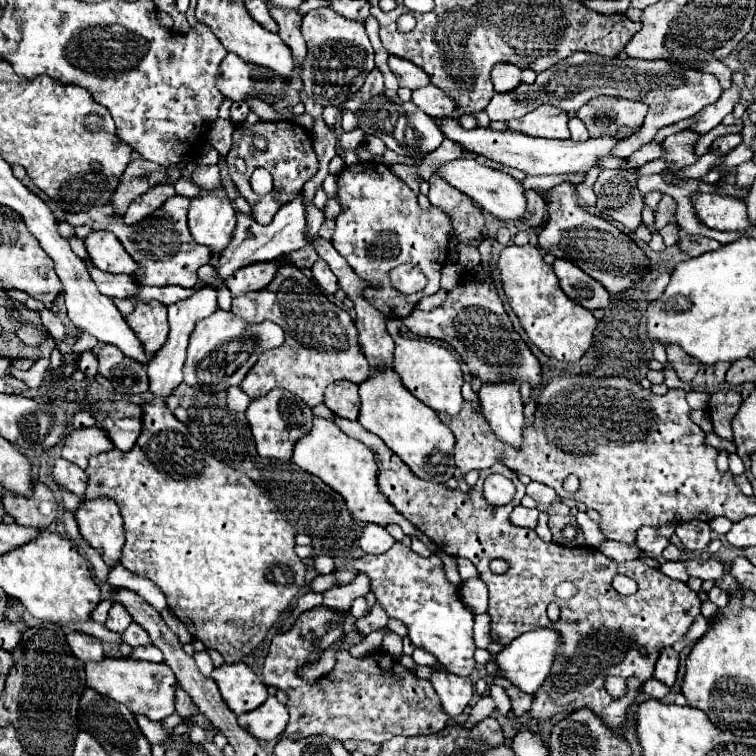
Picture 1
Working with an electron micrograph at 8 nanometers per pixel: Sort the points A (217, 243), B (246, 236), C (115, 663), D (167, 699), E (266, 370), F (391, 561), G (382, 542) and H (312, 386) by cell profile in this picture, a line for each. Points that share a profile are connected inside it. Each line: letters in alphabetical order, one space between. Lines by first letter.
A
B
C D
E H
F
G

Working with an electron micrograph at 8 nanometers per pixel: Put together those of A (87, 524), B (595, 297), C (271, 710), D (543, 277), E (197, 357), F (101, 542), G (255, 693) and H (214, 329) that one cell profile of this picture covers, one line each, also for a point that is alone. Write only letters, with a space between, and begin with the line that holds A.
A F
B
C
D
E H
G

